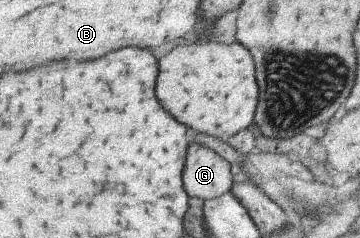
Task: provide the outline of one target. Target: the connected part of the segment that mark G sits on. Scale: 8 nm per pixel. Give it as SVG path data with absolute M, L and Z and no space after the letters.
M190 142L181 173L183 189L188 197L210 200L230 191L234 182L229 165L211 148Z

